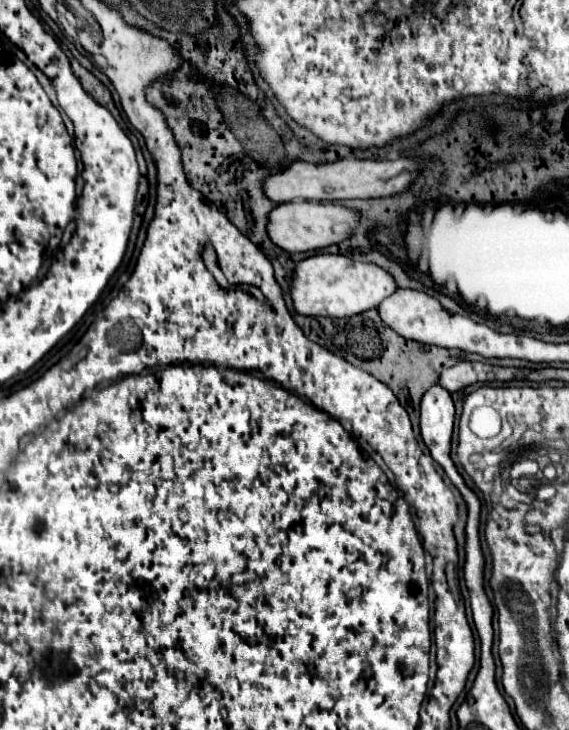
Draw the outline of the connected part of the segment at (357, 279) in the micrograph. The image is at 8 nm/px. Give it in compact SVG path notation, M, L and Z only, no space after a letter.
M319 253L303 259L295 267L293 285L291 285L293 307L297 313L311 317L331 317L331 319L353 317L369 309L377 309L383 299L393 295L393 291L397 291L395 279L379 265L351 261L349 257L329 255L329 253Z

